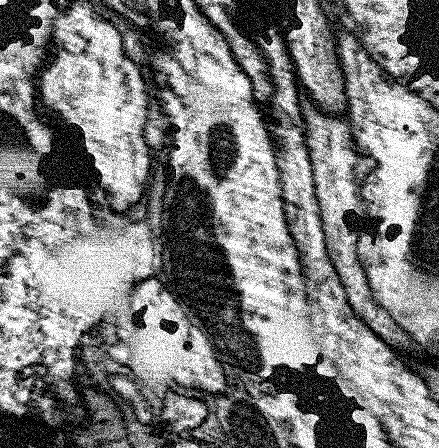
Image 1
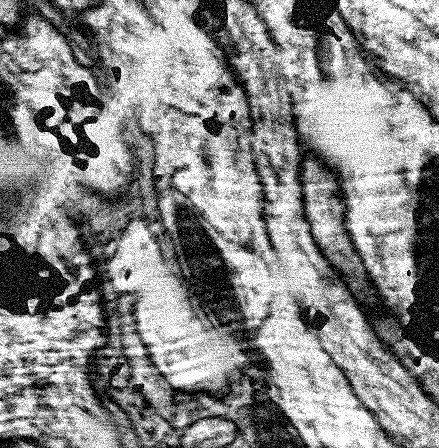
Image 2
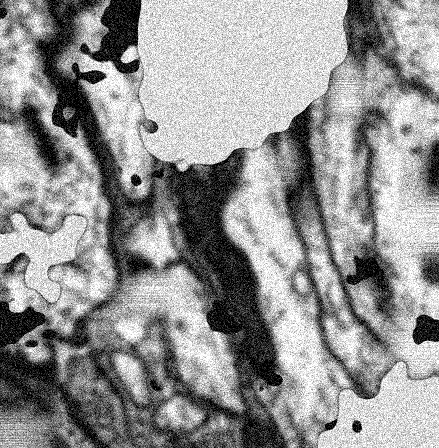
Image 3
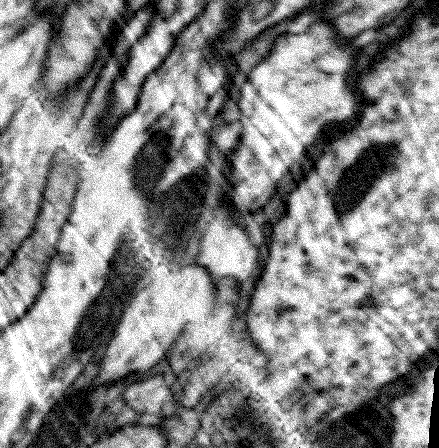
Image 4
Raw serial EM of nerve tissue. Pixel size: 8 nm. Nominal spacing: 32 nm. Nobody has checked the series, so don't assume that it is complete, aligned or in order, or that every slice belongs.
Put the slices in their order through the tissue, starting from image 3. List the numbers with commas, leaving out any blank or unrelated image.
3, 4, 1, 2

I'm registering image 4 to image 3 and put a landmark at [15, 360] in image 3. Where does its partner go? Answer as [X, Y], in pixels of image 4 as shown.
[336, 414]

